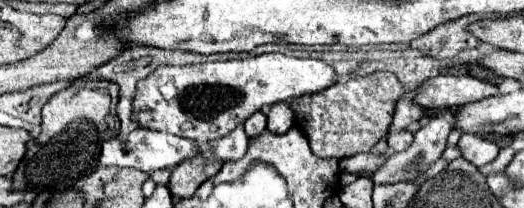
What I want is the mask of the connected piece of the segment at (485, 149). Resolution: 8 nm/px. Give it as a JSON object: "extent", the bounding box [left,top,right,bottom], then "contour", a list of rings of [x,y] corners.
{"extent":[458,134,498,168],"contour":[[[462,134],[458,140],[458,148],[460,148],[460,156],[470,160],[476,168],[490,164],[498,156],[498,146],[476,134]]]}

